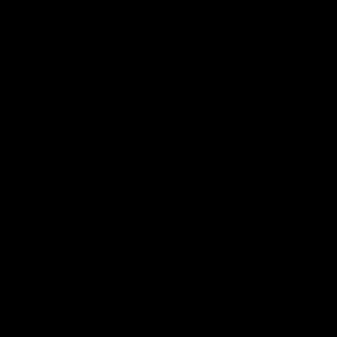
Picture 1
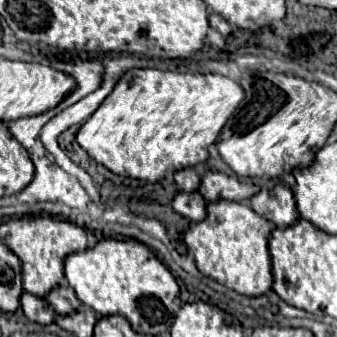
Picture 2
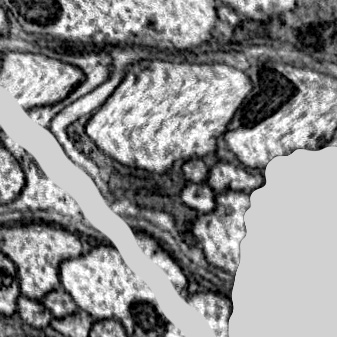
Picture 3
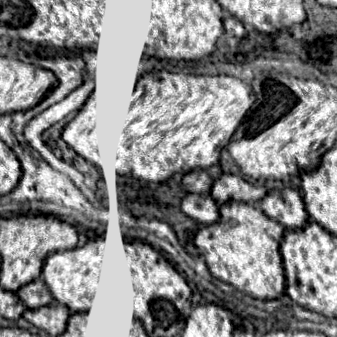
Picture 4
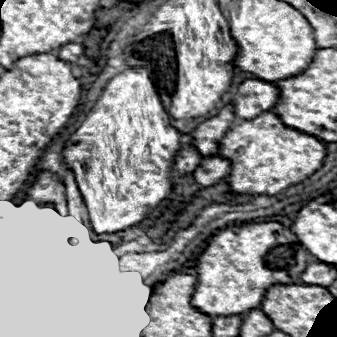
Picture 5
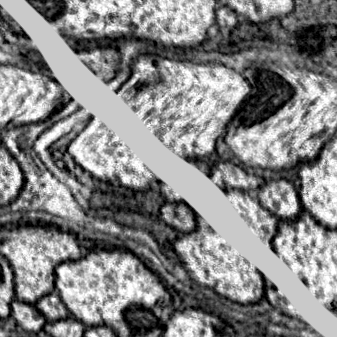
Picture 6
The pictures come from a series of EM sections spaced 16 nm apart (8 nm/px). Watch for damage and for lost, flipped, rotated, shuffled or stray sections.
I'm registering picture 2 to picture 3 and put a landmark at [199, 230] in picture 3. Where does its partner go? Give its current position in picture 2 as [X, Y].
[190, 239]

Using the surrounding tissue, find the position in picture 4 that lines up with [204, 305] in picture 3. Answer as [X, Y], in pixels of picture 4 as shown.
[207, 316]

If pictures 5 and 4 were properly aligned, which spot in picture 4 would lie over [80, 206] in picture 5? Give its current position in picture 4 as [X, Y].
[74, 108]

